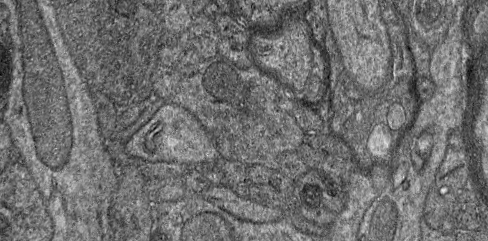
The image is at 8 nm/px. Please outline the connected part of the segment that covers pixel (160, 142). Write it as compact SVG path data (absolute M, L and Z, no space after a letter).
M166 102L125 144L131 157L149 162L172 162L199 167L203 163L216 162L220 157L212 137L200 122L185 108Z

